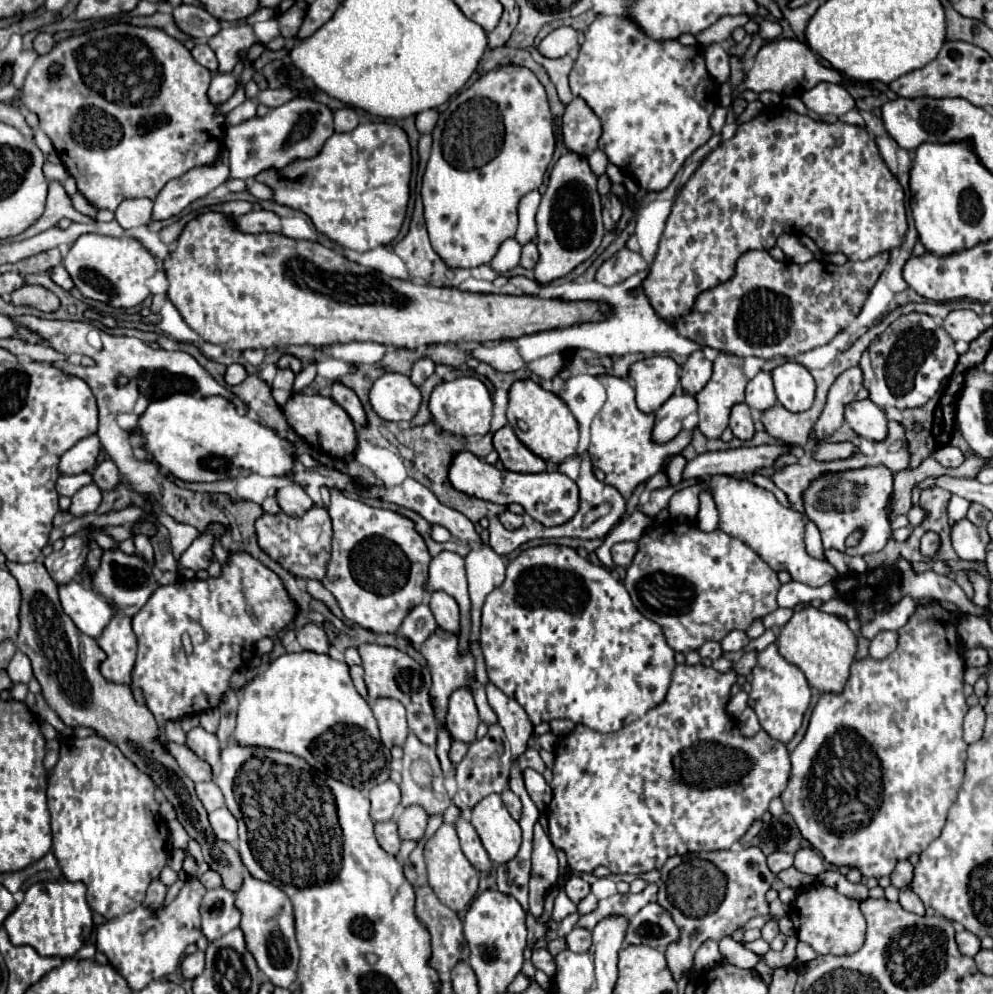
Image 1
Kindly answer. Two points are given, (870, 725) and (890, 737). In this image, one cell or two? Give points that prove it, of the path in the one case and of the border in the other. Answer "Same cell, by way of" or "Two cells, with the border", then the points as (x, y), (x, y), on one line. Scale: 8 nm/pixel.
Same cell, by way of (880, 728)

